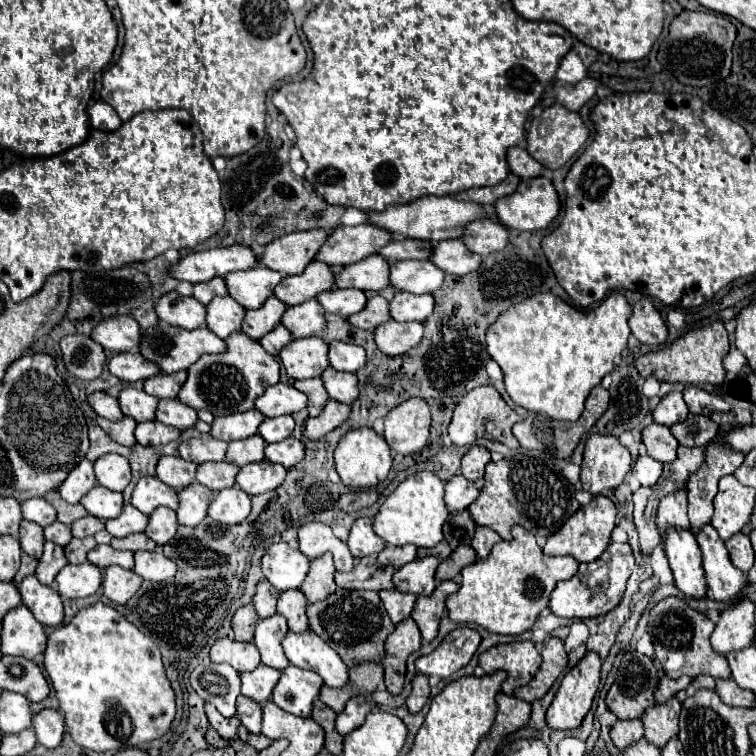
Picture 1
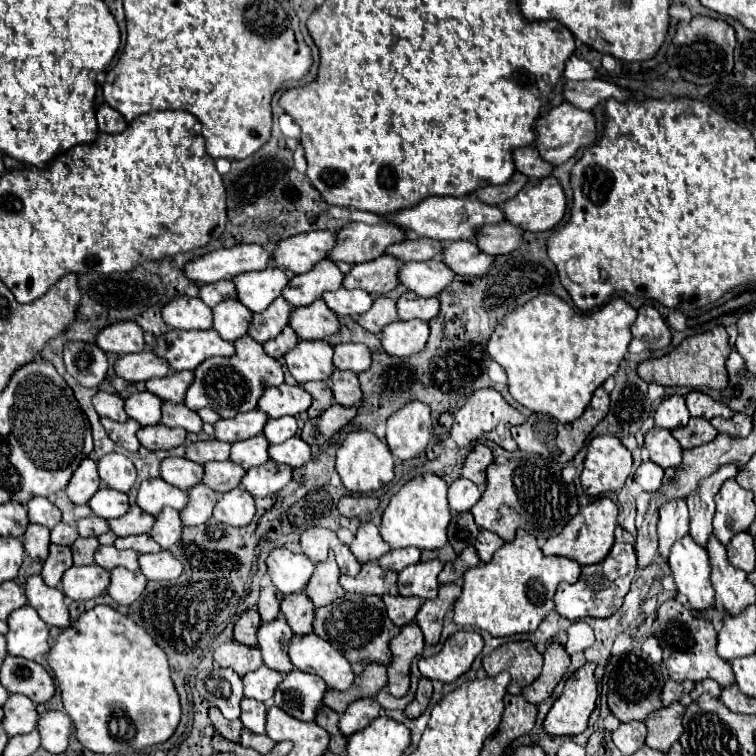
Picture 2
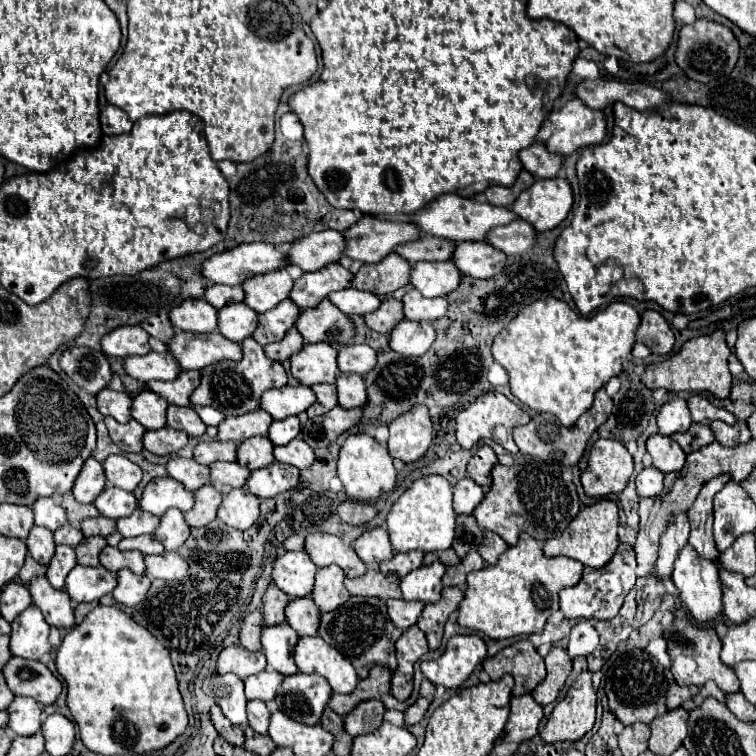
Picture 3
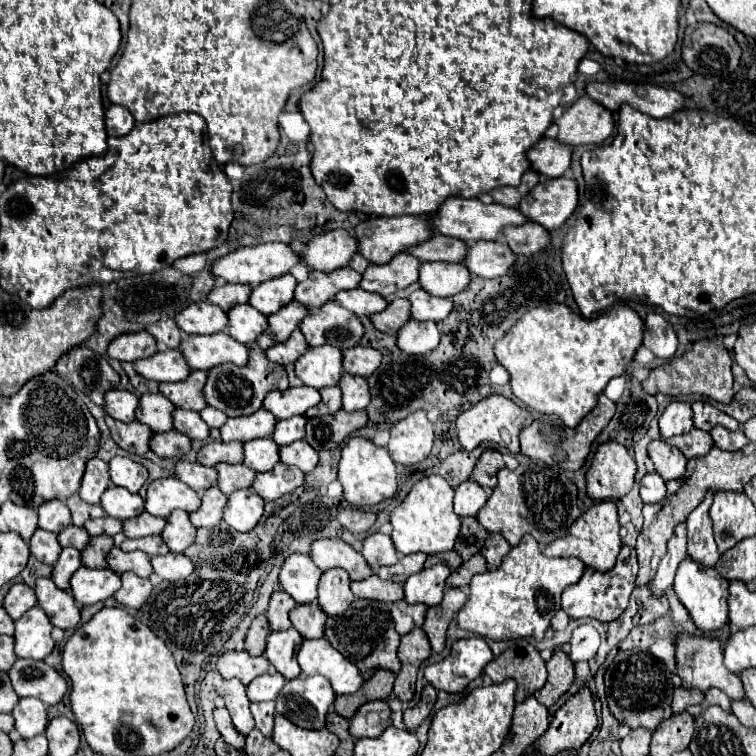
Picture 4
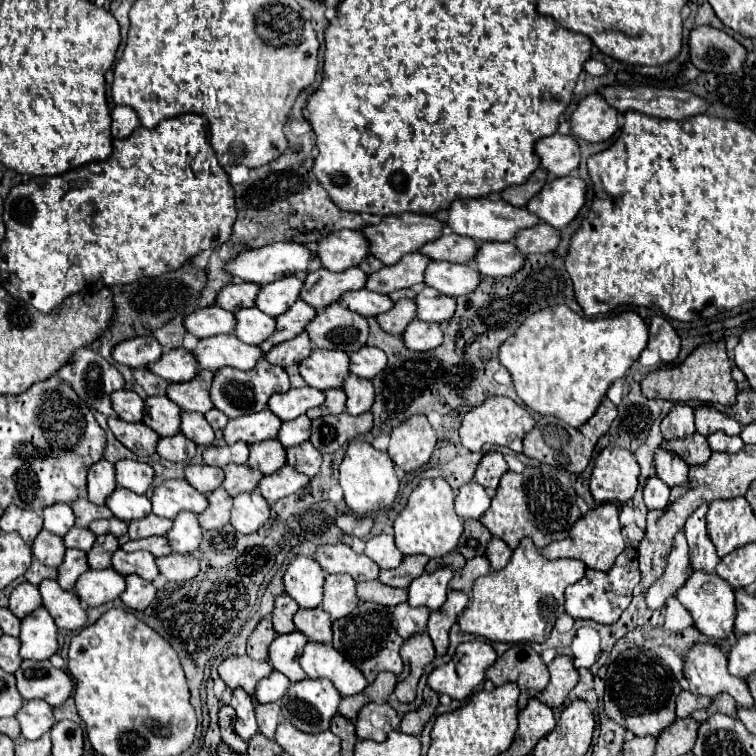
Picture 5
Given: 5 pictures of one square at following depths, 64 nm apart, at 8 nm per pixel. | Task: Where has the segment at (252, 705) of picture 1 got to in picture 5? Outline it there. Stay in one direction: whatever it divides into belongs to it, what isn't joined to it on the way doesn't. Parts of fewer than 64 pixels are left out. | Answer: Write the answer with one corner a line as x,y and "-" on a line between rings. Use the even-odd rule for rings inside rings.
258,704
256,722
258,722
258,730
266,738
274,738
274,732
280,724
280,706
278,704

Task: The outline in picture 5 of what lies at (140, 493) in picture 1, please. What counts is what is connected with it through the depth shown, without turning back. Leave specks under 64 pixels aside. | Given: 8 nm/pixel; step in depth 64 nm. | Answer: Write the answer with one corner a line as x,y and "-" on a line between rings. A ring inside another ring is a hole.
166,480
162,486
158,486
152,494
152,512
162,518
174,518
182,510
190,512
204,512
208,508
208,498
186,480

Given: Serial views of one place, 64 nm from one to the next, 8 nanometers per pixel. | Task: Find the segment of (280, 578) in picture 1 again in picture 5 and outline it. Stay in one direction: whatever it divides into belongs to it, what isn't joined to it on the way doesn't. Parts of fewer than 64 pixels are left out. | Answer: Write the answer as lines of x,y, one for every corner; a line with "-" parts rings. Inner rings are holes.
298,556
290,562
284,574
284,590
292,596
300,608
318,608
324,592
326,572
316,564
316,560

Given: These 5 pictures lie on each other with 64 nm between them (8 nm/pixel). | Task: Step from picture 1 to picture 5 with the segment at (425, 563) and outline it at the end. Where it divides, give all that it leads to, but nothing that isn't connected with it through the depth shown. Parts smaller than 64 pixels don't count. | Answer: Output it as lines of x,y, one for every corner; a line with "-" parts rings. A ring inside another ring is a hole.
438,568
432,574
422,574
416,580
412,580
408,588
408,604
410,606
426,606
430,610
436,610
446,600
448,582
454,578
452,568

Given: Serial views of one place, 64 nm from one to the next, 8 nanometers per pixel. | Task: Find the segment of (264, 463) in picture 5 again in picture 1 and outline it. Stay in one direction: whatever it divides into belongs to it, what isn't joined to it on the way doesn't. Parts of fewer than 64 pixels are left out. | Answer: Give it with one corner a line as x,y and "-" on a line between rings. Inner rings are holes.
254,434
250,438
230,442
228,452
226,452
226,460
234,462
238,466
254,464
254,462
264,460
264,448
266,448
264,438
260,438
260,434

